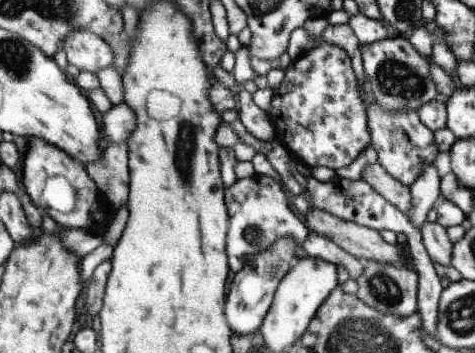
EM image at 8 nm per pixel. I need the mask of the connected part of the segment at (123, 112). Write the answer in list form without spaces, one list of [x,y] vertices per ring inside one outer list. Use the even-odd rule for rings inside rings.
[[[126,102],[115,105],[110,111],[107,111],[102,116],[104,137],[106,137],[105,147],[109,143],[122,143],[122,141],[128,141],[129,137],[136,131],[137,128],[137,115],[134,109],[130,107]]]

